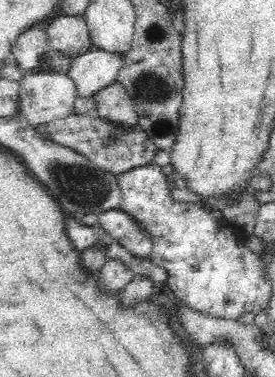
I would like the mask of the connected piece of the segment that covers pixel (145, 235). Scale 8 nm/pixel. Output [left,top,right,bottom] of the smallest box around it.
[98,208,153,258]

